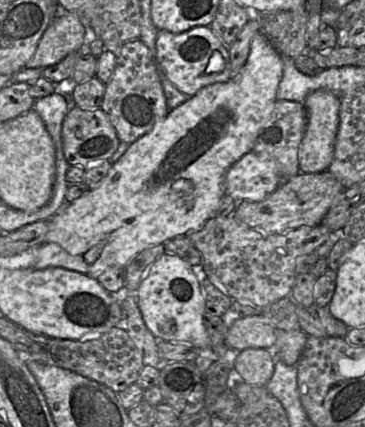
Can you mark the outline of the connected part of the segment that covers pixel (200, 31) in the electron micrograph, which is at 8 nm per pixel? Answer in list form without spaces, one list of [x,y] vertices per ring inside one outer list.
[[[197,26],[182,33],[159,30],[156,39],[156,61],[166,77],[188,97],[202,88],[232,78],[229,47],[210,26]]]

